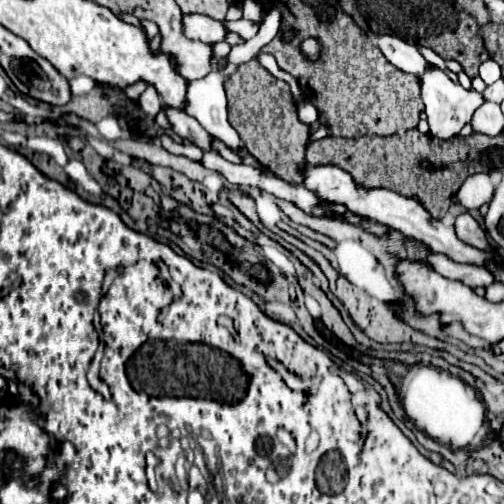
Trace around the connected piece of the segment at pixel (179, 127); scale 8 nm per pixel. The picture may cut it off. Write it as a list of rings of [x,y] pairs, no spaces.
[[[166,110],[166,116],[168,116],[170,124],[172,124],[172,130],[174,130],[180,138],[184,138],[184,140],[196,144],[196,146],[202,148],[204,152],[214,152],[214,150],[216,150],[216,148],[212,146],[212,140],[214,140],[212,134],[208,134],[208,132],[204,130],[204,126],[202,126],[200,122],[196,122],[196,118],[188,116],[188,114],[182,112],[182,110]]]

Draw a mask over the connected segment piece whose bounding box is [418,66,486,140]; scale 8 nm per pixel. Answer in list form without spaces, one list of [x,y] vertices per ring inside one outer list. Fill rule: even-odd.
[[[428,66],[426,72],[418,76],[418,80],[420,80],[420,86],[422,86],[422,100],[424,100],[424,106],[426,106],[430,134],[436,136],[436,138],[442,138],[442,140],[448,140],[448,138],[458,136],[460,130],[466,124],[470,124],[474,112],[486,102],[484,92],[476,92],[476,90],[462,88],[442,68]]]

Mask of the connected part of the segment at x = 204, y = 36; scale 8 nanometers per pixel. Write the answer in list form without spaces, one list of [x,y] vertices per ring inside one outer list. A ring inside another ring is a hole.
[[[186,14],[184,16],[184,34],[188,34],[188,38],[192,40],[218,44],[226,40],[228,28],[222,22],[202,16],[202,14]]]

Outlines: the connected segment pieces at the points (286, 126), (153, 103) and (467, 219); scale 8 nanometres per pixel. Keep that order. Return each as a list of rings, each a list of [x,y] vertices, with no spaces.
[[[254,60],[238,66],[238,70],[224,82],[224,90],[228,96],[228,120],[240,134],[246,150],[282,180],[294,184],[304,182],[304,150],[310,140],[310,126],[298,120],[290,86]]]
[[[152,86],[146,88],[144,94],[140,96],[138,108],[142,114],[150,114],[150,116],[156,116],[160,112],[160,98],[156,98],[156,90],[152,90]]]
[[[466,212],[466,214],[460,214],[454,222],[454,230],[456,230],[456,236],[462,240],[462,242],[468,242],[476,248],[490,248],[488,242],[486,242],[486,234],[484,230],[478,226],[478,222]]]

